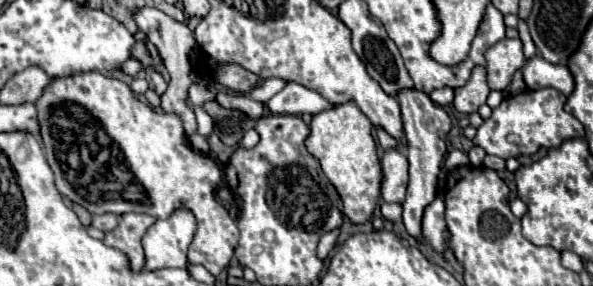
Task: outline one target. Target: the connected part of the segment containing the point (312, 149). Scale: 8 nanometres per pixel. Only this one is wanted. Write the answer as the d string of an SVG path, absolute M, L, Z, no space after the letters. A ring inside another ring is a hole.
M350 100L346 104L338 104L330 110L314 114L310 122L310 136L306 140L306 148L314 158L320 160L322 172L338 190L344 204L342 212L356 224L368 222L374 206L380 200L382 168L372 138L372 124L368 116L358 108L358 104Z

